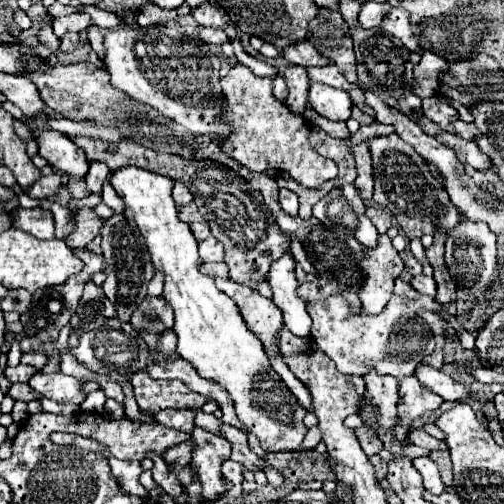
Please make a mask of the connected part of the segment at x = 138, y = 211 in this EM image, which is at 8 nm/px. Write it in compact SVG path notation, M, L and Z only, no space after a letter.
M122 167L122 171L110 175L110 185L126 203L124 215L136 221L146 239L154 267L166 275L162 297L176 313L174 333L178 335L178 355L190 361L200 377L212 379L228 391L238 419L260 439L264 451L300 451L308 431L302 423L306 409L286 389L286 383L278 379L262 341L248 331L236 303L214 285L212 277L200 273L198 265L202 259L198 255L198 243L190 227L178 219L174 207L174 181L146 169Z

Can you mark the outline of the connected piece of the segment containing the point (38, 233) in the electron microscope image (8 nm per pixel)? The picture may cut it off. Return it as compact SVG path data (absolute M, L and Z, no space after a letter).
M18 207L14 217L14 227L34 235L36 239L54 239L54 217L48 209L42 207L34 209Z

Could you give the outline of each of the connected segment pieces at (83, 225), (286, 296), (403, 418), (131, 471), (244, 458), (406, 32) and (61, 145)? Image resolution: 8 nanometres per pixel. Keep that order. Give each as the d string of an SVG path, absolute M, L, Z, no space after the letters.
M82 207L76 217L72 217L74 223L74 233L68 237L68 243L72 247L86 247L88 243L94 241L96 235L100 235L104 219L94 213L90 207Z
M284 255L282 259L272 263L268 273L268 283L274 291L272 301L284 313L284 325L296 337L302 337L302 339L310 337L312 319L306 311L306 303L296 293L298 281L294 277L294 259L290 255Z
M412 375L412 377L402 377L400 381L400 401L398 401L398 427L394 427L394 435L398 435L398 441L402 445L408 445L408 431L410 431L410 421L422 417L426 411L436 411L444 399L424 385Z
M110 457L110 467L112 467L112 473L116 475L120 487L124 487L126 493L130 495L138 495L142 499L150 499L148 497L148 489L144 489L138 481L140 473L142 473L142 467L138 461L120 461L120 459L114 459Z
M222 425L222 435L232 443L232 459L242 463L246 469L250 471L264 471L268 467L268 461L258 457L250 445L248 445L248 437L244 431L236 429L236 427L230 427L230 425Z
M394 7L392 13L382 21L380 29L386 31L386 35L394 35L402 41L402 45L412 51L412 53L418 53L422 55L422 47L418 45L414 33L412 33L412 27L410 27L410 21L408 21L408 11L406 9L400 9L400 7Z
M46 115L26 119L26 125L34 133L34 137L38 139L38 145L40 145L38 153L52 167L68 173L70 177L84 179L88 175L88 161L86 161L84 151L58 131L38 131L36 127L42 123L46 123Z

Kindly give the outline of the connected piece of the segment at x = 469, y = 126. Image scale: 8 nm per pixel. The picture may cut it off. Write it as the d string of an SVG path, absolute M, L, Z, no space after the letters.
M458 121L458 123L454 123L454 129L456 129L456 131L460 133L460 137L466 139L466 141L474 141L476 137L480 137L480 131L478 131L478 127L476 127L474 123Z

